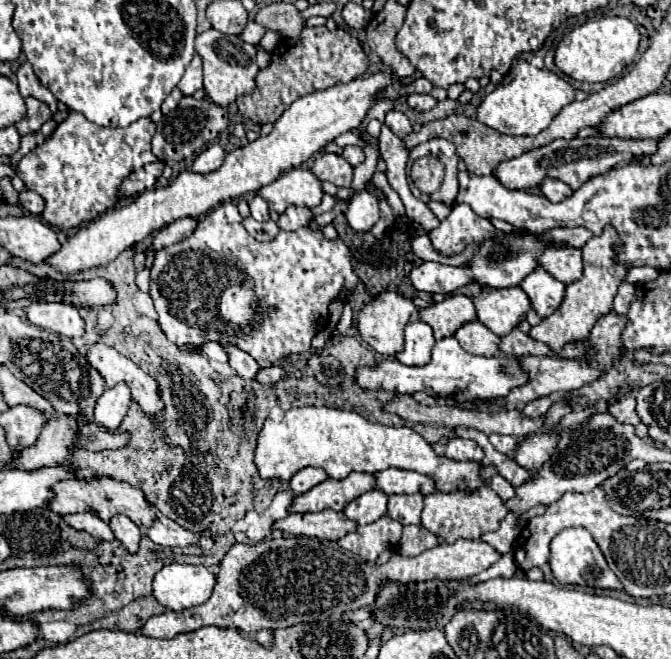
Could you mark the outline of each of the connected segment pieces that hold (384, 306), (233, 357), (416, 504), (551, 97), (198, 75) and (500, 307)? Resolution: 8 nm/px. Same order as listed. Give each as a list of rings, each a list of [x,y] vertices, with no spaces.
[[[386,291],[362,309],[358,333],[376,353],[394,357],[404,349],[404,327],[414,311],[416,305],[410,299]]]
[[[224,345],[224,349],[230,355],[230,365],[238,371],[242,379],[256,379],[256,373],[260,371],[260,367],[246,351],[240,351],[238,347],[232,347],[232,345]]]
[[[420,493],[414,495],[388,495],[388,515],[402,525],[420,523],[420,511],[424,505],[424,497]]]
[[[518,61],[518,75],[506,85],[498,85],[478,107],[478,121],[506,135],[538,135],[546,129],[562,107],[574,101],[574,87],[548,69],[536,69],[528,61]]]
[[[194,55],[192,61],[186,65],[186,71],[178,83],[178,89],[184,93],[184,95],[192,95],[196,89],[202,89],[202,71],[200,71],[202,63],[200,63],[200,57]]]
[[[520,287],[508,289],[492,289],[478,299],[474,297],[474,307],[478,313],[478,321],[484,323],[492,333],[504,337],[520,321],[526,319],[530,309],[530,299]]]

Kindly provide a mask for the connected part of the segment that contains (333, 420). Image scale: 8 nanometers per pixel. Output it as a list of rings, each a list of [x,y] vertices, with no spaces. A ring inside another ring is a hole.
[[[300,407],[290,409],[280,423],[266,419],[256,437],[254,463],[262,479],[290,481],[294,473],[304,467],[320,467],[332,479],[344,479],[352,471],[376,473],[388,467],[412,469],[422,475],[436,479],[440,491],[450,493],[458,489],[470,489],[484,485],[476,479],[476,467],[480,463],[460,463],[446,457],[436,457],[432,445],[424,441],[418,433],[408,427],[386,427],[380,423],[370,423],[354,411],[332,409],[332,407]]]

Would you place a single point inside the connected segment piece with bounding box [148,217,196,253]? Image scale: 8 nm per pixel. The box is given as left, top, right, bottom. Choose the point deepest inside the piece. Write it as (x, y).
(180, 229)

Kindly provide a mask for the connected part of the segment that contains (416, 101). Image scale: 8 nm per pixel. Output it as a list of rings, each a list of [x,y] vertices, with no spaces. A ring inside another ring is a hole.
[[[410,95],[406,99],[408,107],[414,109],[414,111],[430,111],[432,107],[436,107],[436,99],[432,95]]]

